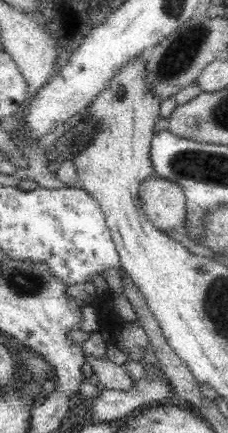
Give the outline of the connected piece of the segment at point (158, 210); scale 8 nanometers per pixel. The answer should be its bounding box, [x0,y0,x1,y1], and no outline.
[138,174,187,233]

